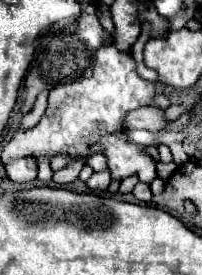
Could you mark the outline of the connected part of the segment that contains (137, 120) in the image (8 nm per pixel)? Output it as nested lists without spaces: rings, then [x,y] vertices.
[[[145,106],[145,108],[137,108],[137,110],[129,112],[129,114],[125,116],[125,122],[123,122],[123,124],[125,124],[127,130],[145,128],[145,130],[149,130],[149,132],[157,132],[157,130],[167,128],[169,122],[165,122],[163,110]]]

